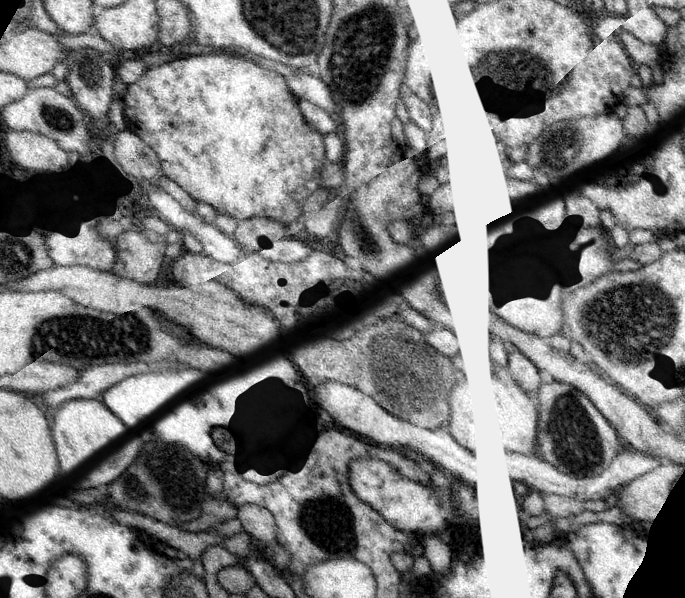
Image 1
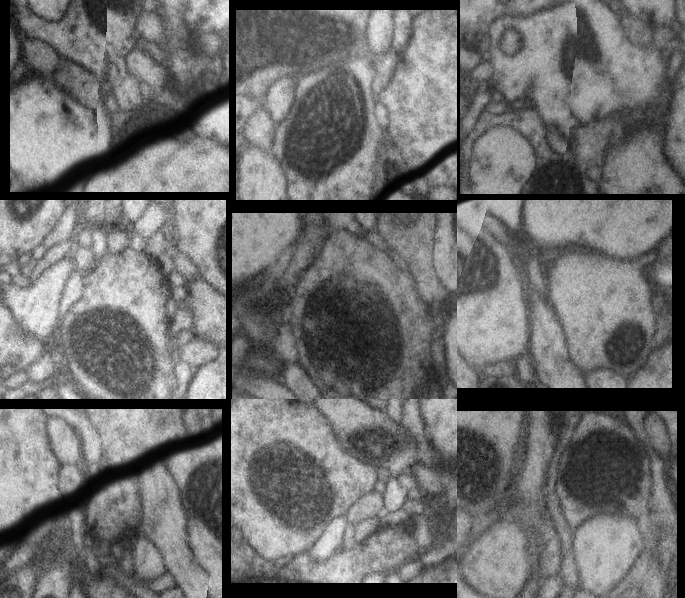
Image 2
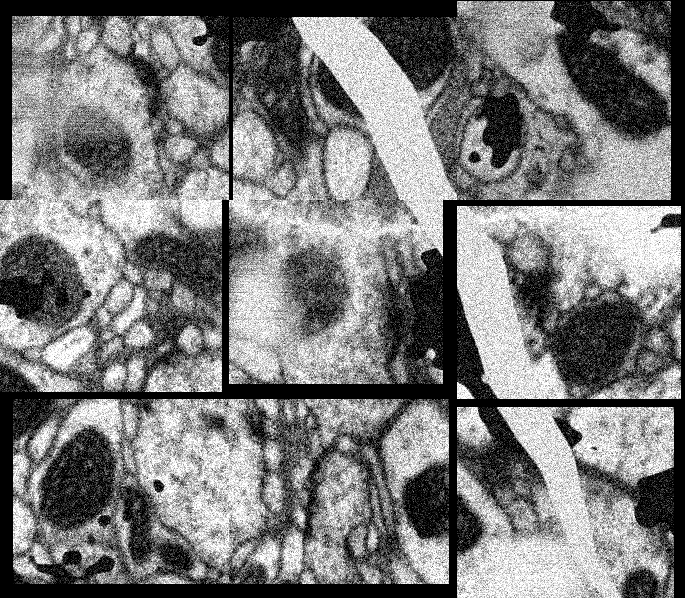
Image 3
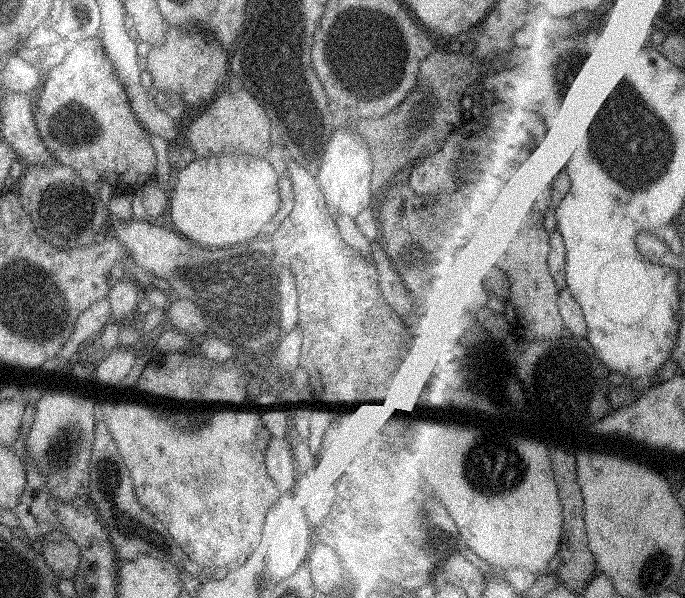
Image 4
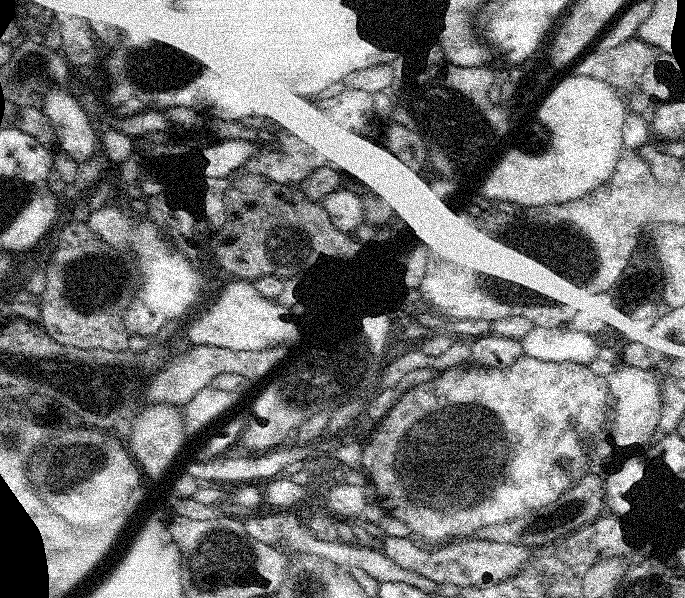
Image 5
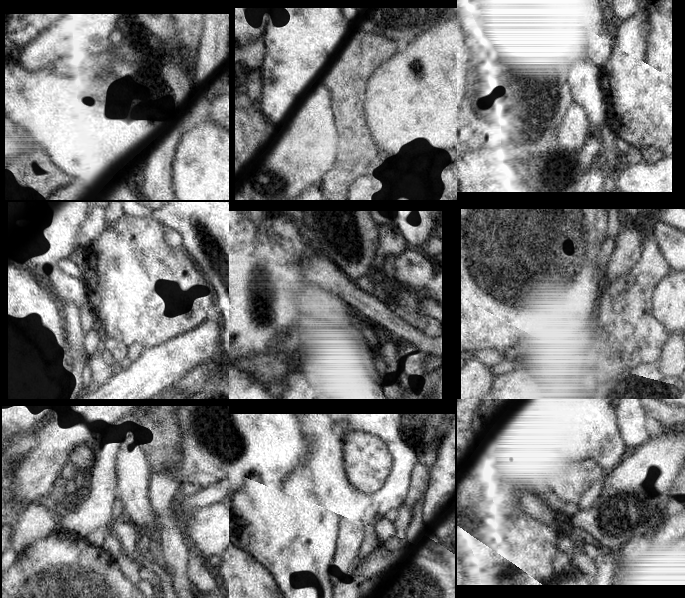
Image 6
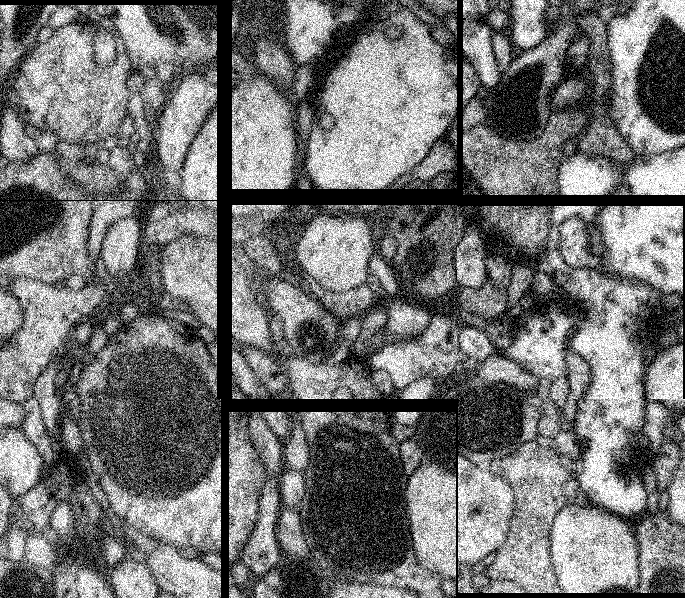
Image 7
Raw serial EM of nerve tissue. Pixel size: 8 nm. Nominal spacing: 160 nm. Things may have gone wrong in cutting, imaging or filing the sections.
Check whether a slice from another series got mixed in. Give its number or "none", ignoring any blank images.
none

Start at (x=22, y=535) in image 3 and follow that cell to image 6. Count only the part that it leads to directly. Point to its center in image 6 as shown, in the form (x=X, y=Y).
(x=678, y=299)

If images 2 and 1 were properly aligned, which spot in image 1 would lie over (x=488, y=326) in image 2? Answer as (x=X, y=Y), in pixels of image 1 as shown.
(x=0, y=336)

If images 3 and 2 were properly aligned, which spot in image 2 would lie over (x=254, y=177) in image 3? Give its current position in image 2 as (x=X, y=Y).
(x=497, y=582)

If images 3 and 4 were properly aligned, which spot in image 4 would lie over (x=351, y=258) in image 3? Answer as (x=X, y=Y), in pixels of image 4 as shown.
(x=359, y=277)

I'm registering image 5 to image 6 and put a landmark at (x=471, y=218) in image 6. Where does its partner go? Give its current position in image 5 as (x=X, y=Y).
(x=438, y=413)

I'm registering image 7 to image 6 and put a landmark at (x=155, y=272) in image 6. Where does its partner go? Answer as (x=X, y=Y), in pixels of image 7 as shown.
(x=69, y=74)

